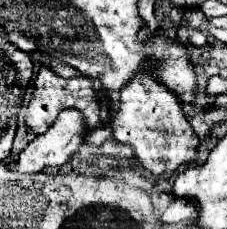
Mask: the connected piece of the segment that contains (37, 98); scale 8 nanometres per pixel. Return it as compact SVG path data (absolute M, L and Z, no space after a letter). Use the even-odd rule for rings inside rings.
M42 67L34 79L34 93L32 93L32 101L28 105L28 111L26 111L26 123L28 127L40 135L44 133L52 123L54 119L58 117L58 113L66 107L76 107L80 111L84 111L86 115L86 125L88 129L96 129L96 127L104 127L106 121L110 121L110 101L108 97L100 95L94 91L92 87L92 81L88 77L72 77L72 79L64 79L64 77L58 77L52 73L50 67Z

